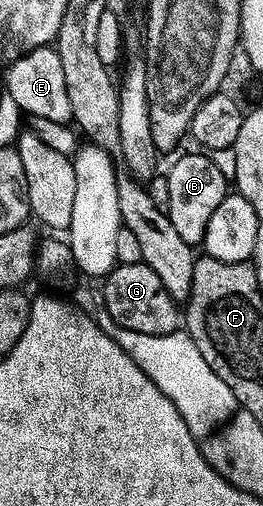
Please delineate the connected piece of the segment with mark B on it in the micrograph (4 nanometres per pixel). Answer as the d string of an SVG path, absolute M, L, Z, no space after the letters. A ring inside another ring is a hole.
M199 155L203 156L183 156L172 166L171 173L167 176L167 204L165 200L166 211L170 215L173 226L177 229L177 234L181 234L181 238L185 238L185 242L192 246L202 245L209 230L209 222L213 222L213 214L217 214L217 206L221 206L221 202L225 202L225 198L229 195L228 173L226 176L226 174L211 161L214 159L212 159L210 155Z

